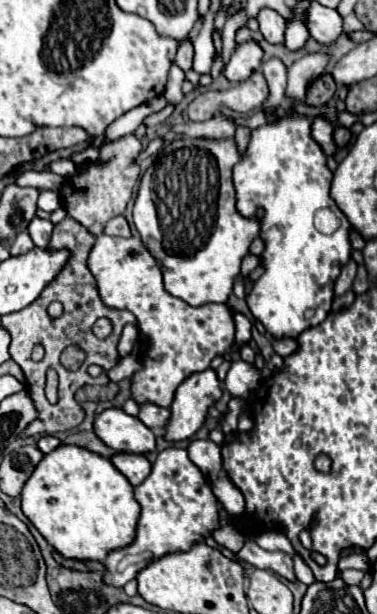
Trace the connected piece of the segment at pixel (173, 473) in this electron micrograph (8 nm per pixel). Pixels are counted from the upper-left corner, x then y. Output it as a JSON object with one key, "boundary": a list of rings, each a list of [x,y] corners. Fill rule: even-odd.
{"boundary":[[[172,447],[158,453],[152,473],[134,487],[134,495],[142,507],[136,537],[130,545],[110,551],[104,559],[106,573],[102,575],[102,581],[110,587],[124,587],[126,581],[134,579],[152,559],[174,551],[188,551],[194,541],[204,541],[204,537],[218,527],[218,501],[212,495],[210,483],[184,449]]]}

